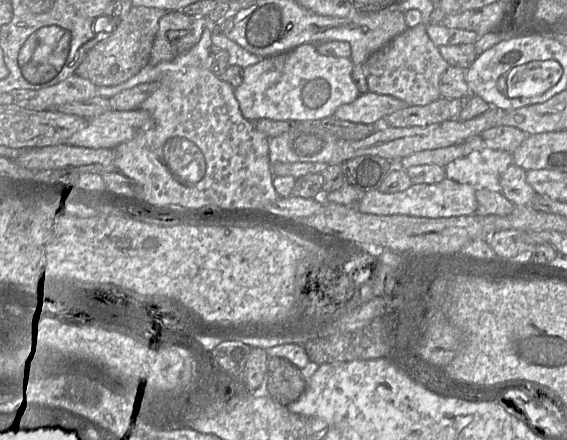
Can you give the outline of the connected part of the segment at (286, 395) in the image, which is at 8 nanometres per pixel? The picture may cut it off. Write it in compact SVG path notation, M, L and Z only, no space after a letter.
M269 357L264 386L258 390L287 406L306 390L304 371L284 358Z

